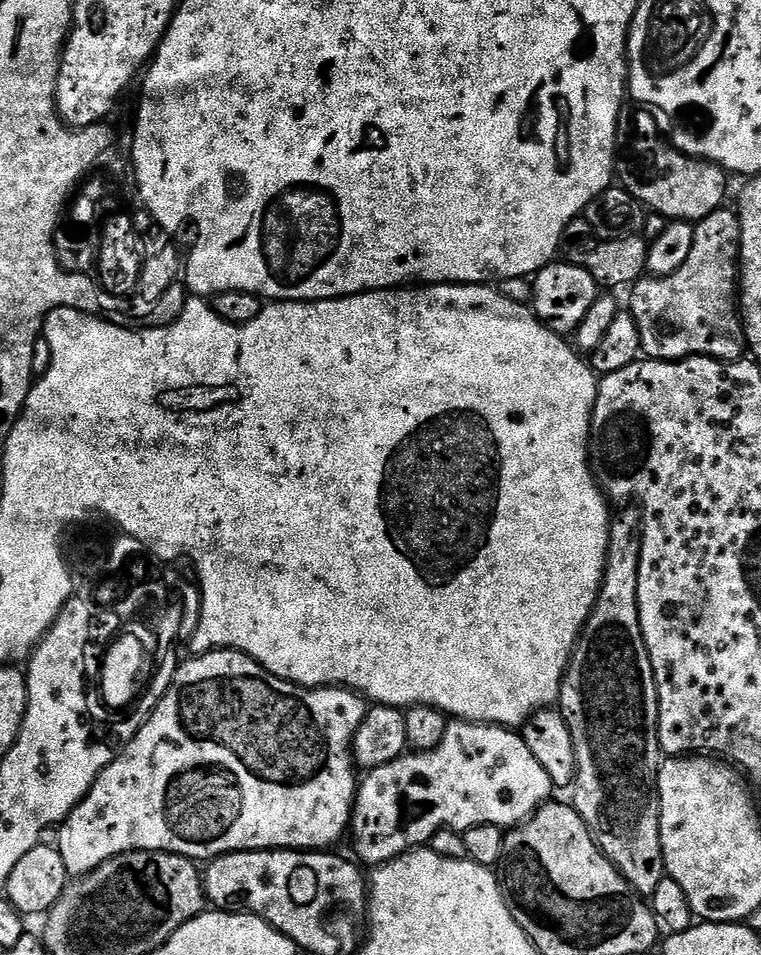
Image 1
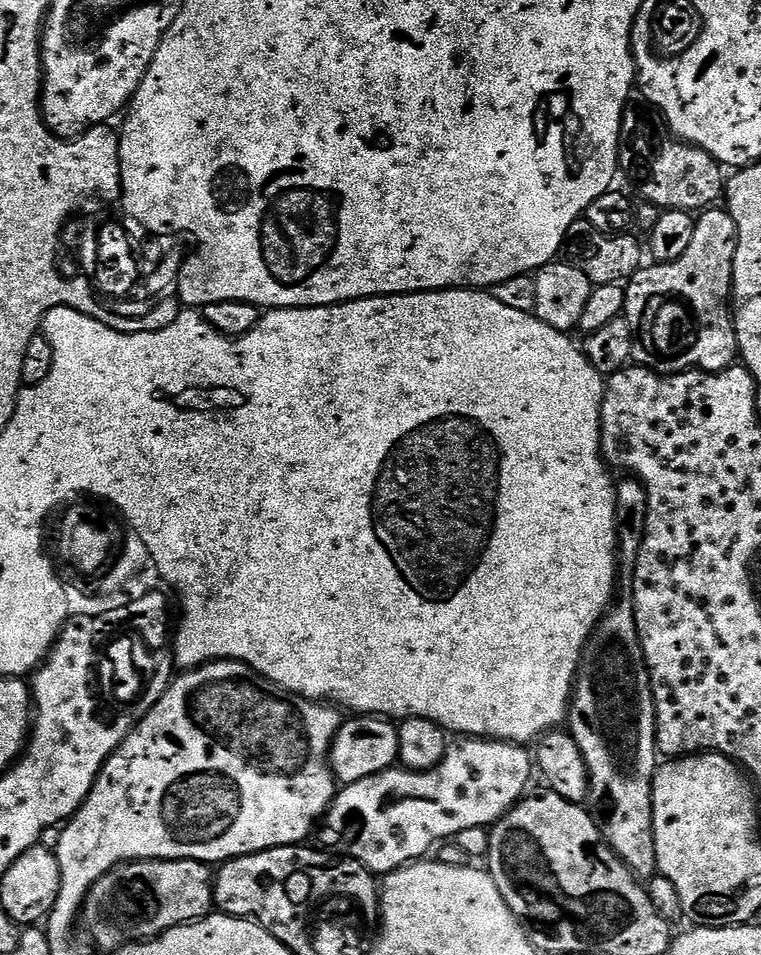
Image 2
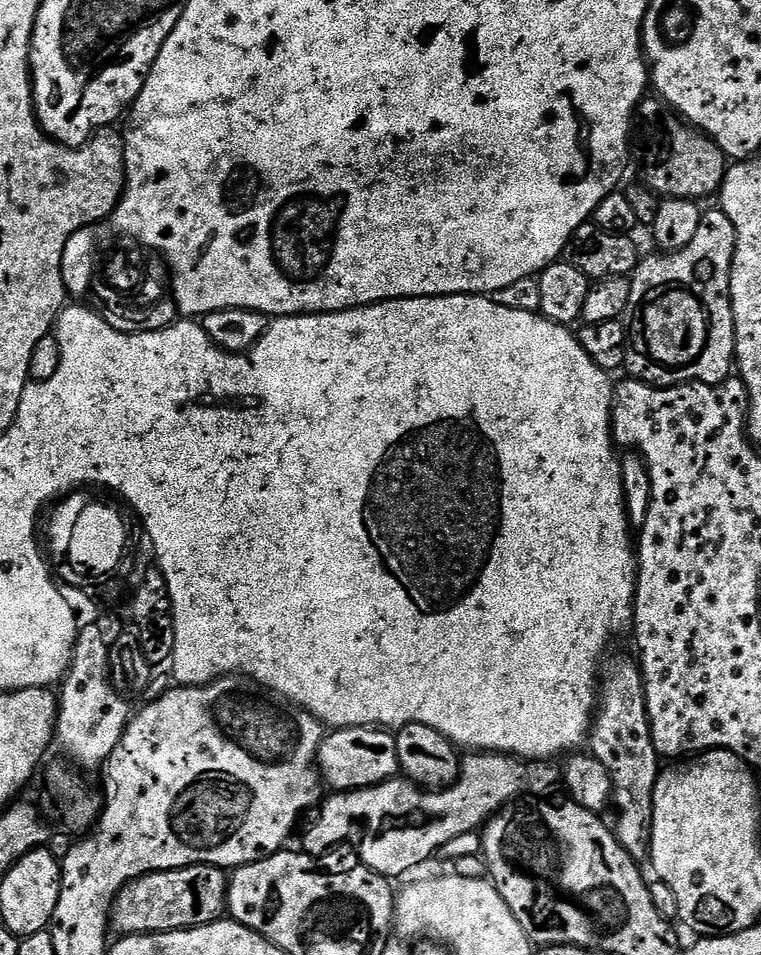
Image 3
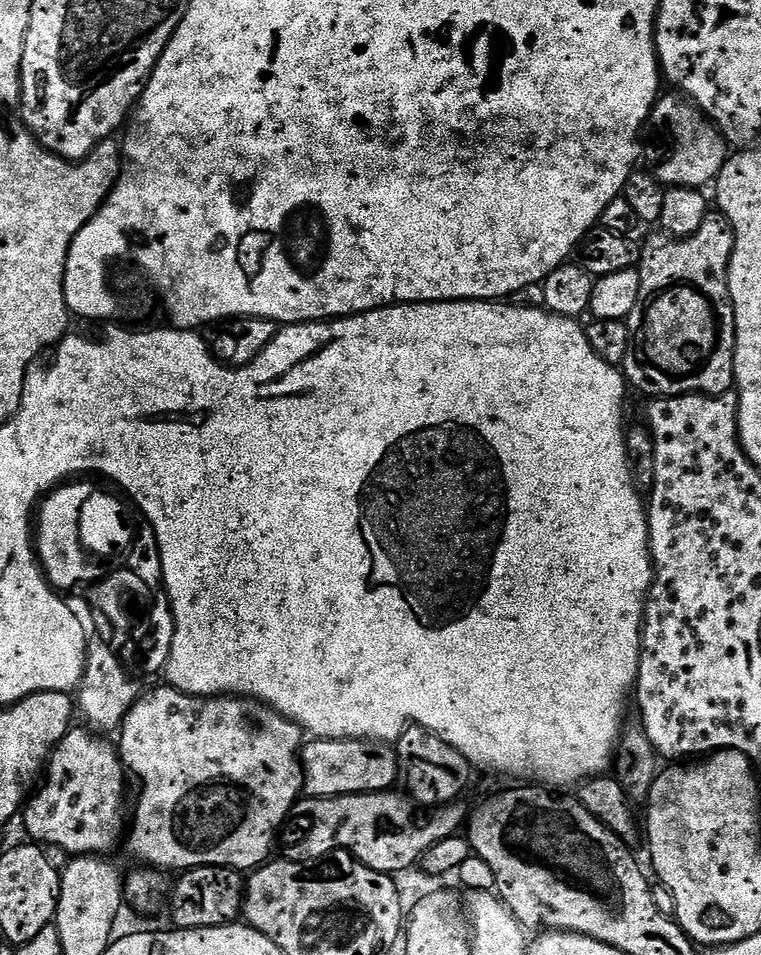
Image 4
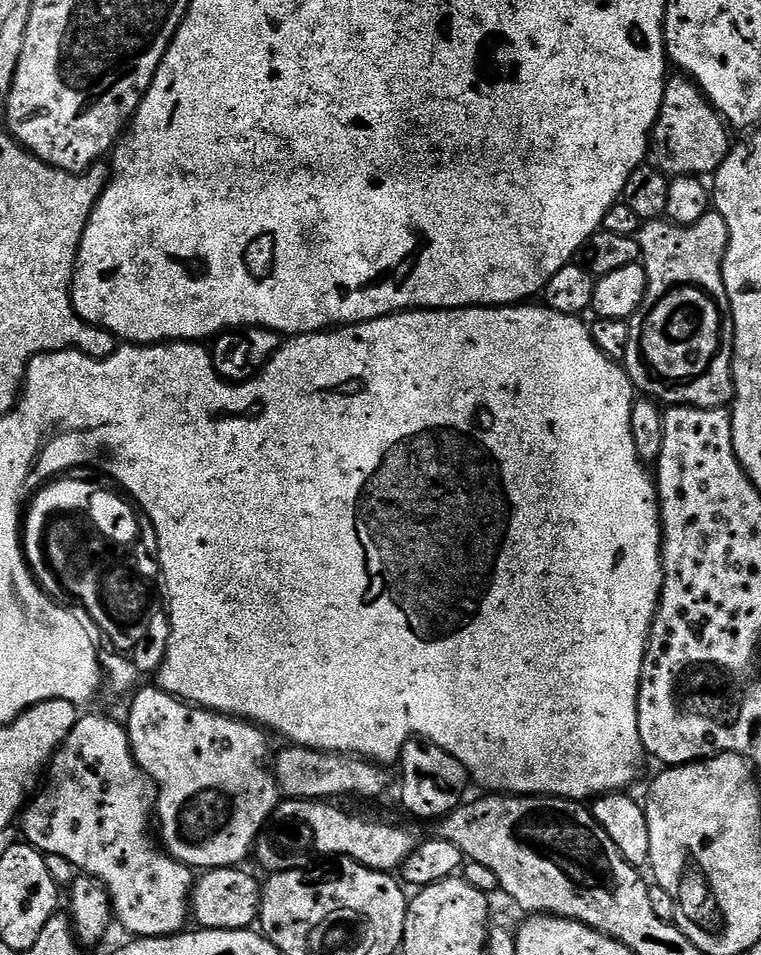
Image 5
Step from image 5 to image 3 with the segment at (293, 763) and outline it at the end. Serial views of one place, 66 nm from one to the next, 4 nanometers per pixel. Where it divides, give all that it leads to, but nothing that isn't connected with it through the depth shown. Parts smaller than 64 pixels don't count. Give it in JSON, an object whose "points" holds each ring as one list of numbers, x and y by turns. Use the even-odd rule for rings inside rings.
{"points":[[337,728,329,731,320,744,318,767,325,785,336,792,356,792,393,779,400,772,400,759,395,735,389,729]]}

